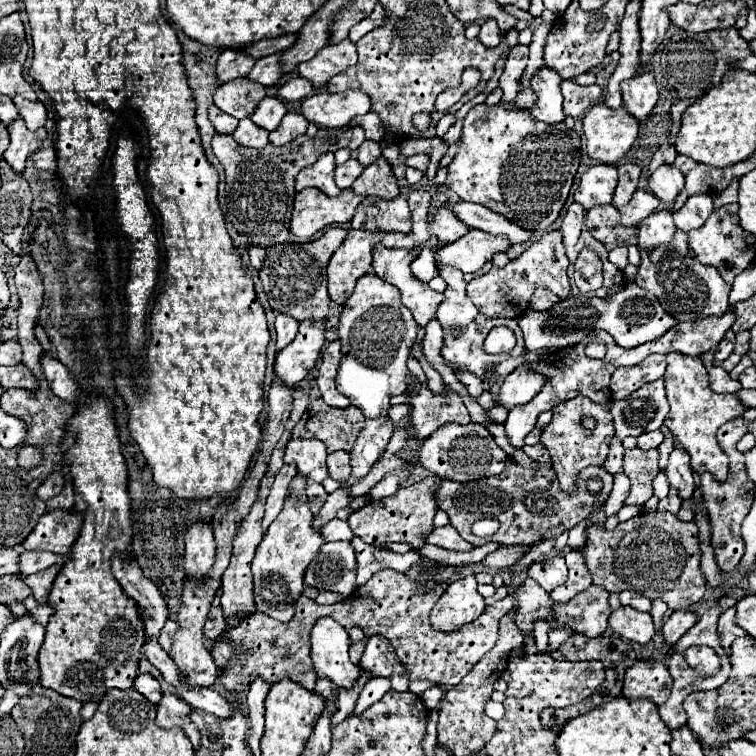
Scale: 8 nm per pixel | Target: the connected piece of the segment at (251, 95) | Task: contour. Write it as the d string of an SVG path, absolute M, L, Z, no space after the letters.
M245 78L221 84L213 94L215 106L237 120L249 118L263 98L265 98L265 88Z

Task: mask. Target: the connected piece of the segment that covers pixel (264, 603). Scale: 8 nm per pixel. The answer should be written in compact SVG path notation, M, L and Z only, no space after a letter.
M295 476L289 484L289 496L283 506L283 512L269 526L263 542L257 546L253 558L253 576L255 576L255 606L259 612L279 620L289 622L295 614L295 602L303 594L303 574L309 562L319 552L323 540L321 534L315 532L313 512L309 510L305 496L305 478Z

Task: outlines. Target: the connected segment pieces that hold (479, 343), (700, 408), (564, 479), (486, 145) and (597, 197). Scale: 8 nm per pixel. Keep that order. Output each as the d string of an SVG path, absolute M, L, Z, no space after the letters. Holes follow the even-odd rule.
M477 314L473 318L471 324L467 326L453 326L443 330L443 348L441 348L441 356L447 362L459 364L459 366L467 366L473 374L483 376L485 366L487 364L499 364L503 360L507 360L509 356L521 356L525 346L523 346L523 336L521 336L521 328L515 320L505 320L505 318L487 318L485 314ZM495 326L507 326L513 330L513 334L517 336L517 344L509 354L487 354L483 350L483 340L487 338L487 334L491 332L491 328Z
M667 354L667 372L665 372L665 388L667 400L671 404L671 412L665 418L665 426L671 430L673 438L689 452L691 466L697 474L709 472L717 482L727 480L729 472L729 458L717 444L717 430L721 424L737 418L743 414L743 406L739 404L737 396L733 394L715 394L709 388L707 370L701 358L681 356L681 354Z
M577 396L565 404L557 404L553 408L553 420L543 428L541 442L549 450L553 468L557 472L557 478L561 480L561 488L565 492L571 492L575 486L575 474L585 468L585 466L603 466L607 452L609 452L609 442L615 436L613 428L613 418L609 408L591 402L587 396ZM583 416L593 416L597 420L597 426L593 430L585 430L581 426Z
M477 104L467 112L463 120L461 144L453 162L447 168L445 186L451 188L461 200L481 204L525 230L547 230L557 220L569 196L579 162L581 162L581 138L575 130L569 130L565 122L559 124L537 122L529 110L513 110L507 104L497 106Z
M607 164L591 166L581 176L573 198L585 210L589 210L597 204L609 204L613 200L615 186L617 186L617 168L615 166L607 166Z

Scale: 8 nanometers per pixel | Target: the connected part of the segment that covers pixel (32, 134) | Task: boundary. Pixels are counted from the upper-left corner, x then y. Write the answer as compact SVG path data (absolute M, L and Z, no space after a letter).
M21 118L13 120L13 124L9 124L7 130L11 134L11 144L5 150L3 158L9 162L9 166L15 172L23 172L27 158L41 148L43 140L47 138L47 132L45 128L37 128L37 130L25 128L25 122Z

